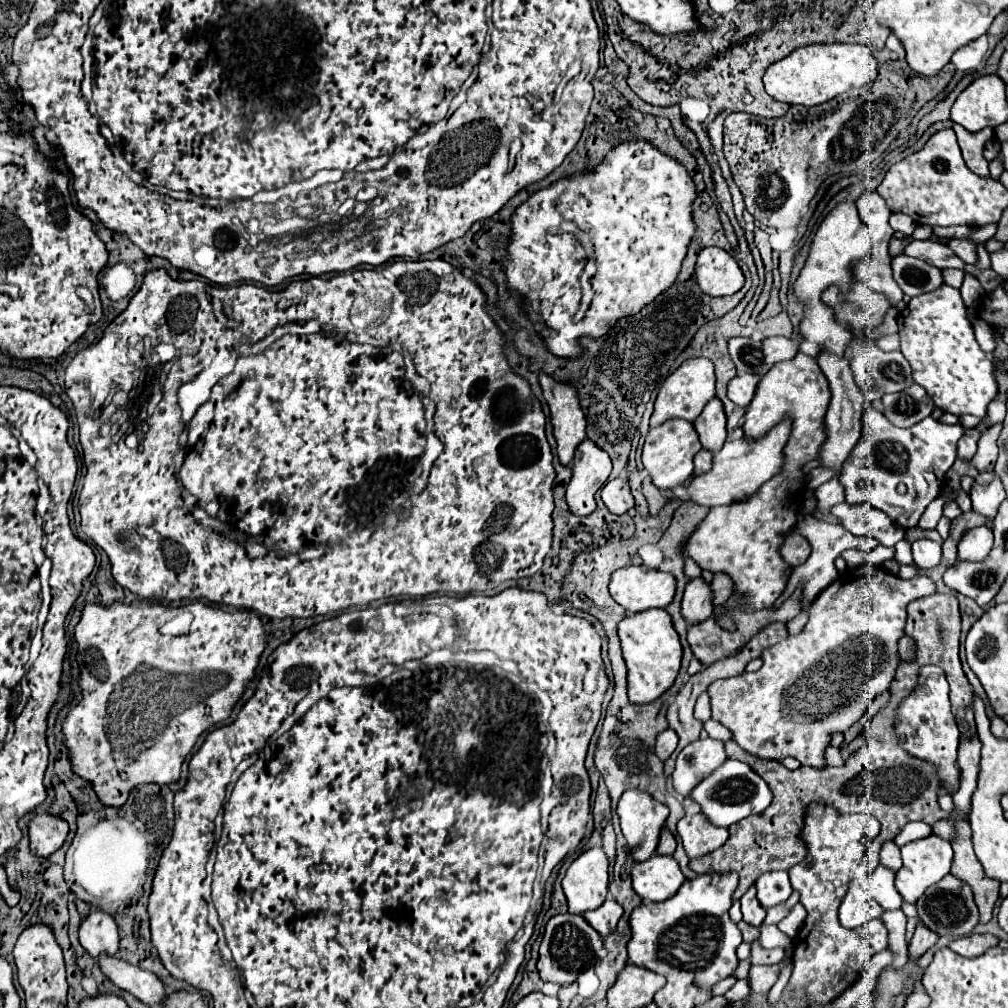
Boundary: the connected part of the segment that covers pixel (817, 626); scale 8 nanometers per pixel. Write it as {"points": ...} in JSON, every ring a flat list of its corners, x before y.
{"points":[[865,564,863,578,837,578,809,608,809,622,797,636,789,636,763,652,763,666,757,672,743,672,733,678,717,680,709,686,713,720,721,722,731,732,731,740,745,752,763,760,797,758,805,766,825,768,825,750,835,732,843,734,869,708,871,700,889,692,895,672,901,664,897,642,905,634,907,604,935,592,935,584,927,576,911,580,895,578,879,566]]}

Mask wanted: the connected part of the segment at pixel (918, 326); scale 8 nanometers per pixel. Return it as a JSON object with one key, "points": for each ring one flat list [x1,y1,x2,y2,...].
{"points":[[943,284,933,292,911,298,897,322,901,354,913,368,913,380,929,392,935,406,955,416,971,414,983,422,989,402,997,396,997,380,993,360,989,360,973,336,959,290]]}

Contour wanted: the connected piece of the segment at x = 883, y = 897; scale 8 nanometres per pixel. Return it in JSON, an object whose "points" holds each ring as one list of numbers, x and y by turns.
{"points":[[877,866,865,880,865,888,867,892,873,896,873,900,887,912,887,910,897,910,901,908,901,894,895,890,895,872,885,868,885,866]]}

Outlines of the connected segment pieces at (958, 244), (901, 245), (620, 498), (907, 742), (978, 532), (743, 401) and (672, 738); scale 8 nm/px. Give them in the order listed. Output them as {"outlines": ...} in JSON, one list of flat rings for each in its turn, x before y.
{"outlines":[[[959,238,959,240,951,240,949,248,953,248,953,252,957,252,957,256,961,256,967,264,975,264,977,262,977,242,967,240,967,238]],[[909,236,905,240,900,240,896,237,892,237,889,241,889,254,891,258,896,255,902,254,904,252,905,247,913,241,913,237]],[[615,478,615,480,607,482,605,488,601,490,601,498,603,498,605,506,609,508,609,512,617,514,617,516,625,514,629,508,635,506,635,500,631,496,629,484,623,478]],[[923,666,919,676,919,686,913,690,911,696,907,696,897,712,897,740,905,752,929,760,939,770,939,780,943,784,943,792,951,784,955,784,959,776,957,768,957,748,959,748,959,728,955,722,955,716,951,714,949,704,949,684,945,680,943,668,939,666]],[[977,526,965,532,959,542,959,560,977,562,983,560,993,546,993,532,989,526]],[[737,374,729,386,727,386,727,396,733,404,745,408,755,396,755,388,759,384,759,378,753,374]],[[667,728,665,732,661,732,661,734,657,736,655,754,659,756,659,760,663,760,663,762,665,762,665,760,673,754,675,746,677,746,677,734,675,734,671,728]]]}

